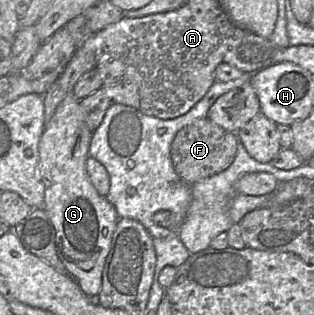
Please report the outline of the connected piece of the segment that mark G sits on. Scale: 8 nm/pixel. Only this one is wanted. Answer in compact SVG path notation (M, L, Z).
M70 93L58 105L38 145L38 174L43 182L45 195L43 209L55 229L57 255L65 268L65 273L78 283L82 292L88 297L96 296L100 292L103 267L117 221L120 219L115 207L105 197L98 194L87 174L86 160L89 157L92 134L93 132L85 122L80 100Z

